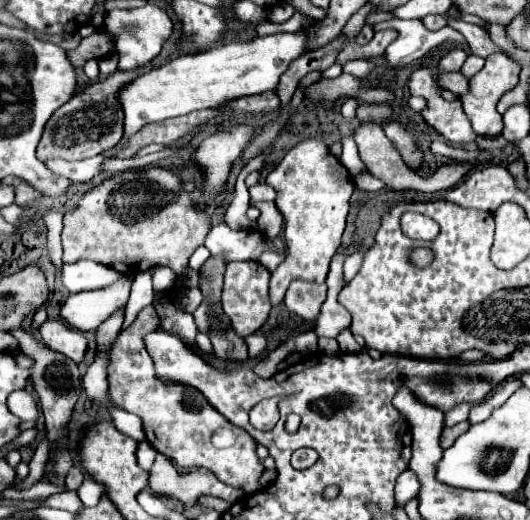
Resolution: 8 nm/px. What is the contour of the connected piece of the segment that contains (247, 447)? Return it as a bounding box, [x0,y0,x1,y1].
[108,305,264,495]

